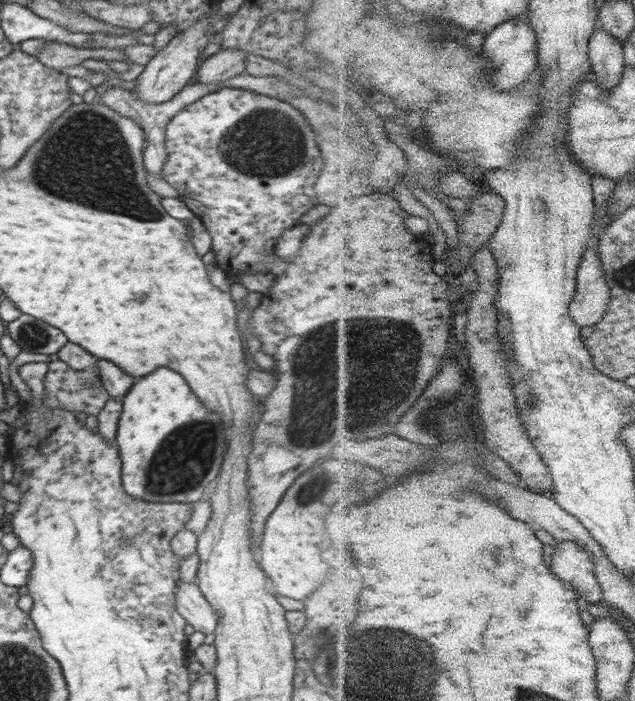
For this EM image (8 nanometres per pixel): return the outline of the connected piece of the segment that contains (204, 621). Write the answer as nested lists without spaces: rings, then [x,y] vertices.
[[[180,579],[177,580],[176,588],[176,611],[193,626],[194,630],[207,634],[215,632],[218,624],[218,615],[214,608],[206,601],[204,594],[197,584],[188,584]]]

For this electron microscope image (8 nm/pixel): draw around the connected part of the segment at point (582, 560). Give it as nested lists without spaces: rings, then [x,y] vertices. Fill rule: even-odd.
[[[562,541],[552,557],[553,570],[566,584],[571,583],[589,603],[605,602],[604,589],[587,548],[576,541]]]

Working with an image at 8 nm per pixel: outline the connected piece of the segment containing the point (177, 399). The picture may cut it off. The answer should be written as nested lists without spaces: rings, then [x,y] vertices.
[[[156,368],[140,378],[123,396],[123,409],[117,424],[116,447],[121,459],[123,489],[134,498],[157,503],[194,503],[202,499],[204,488],[218,477],[227,451],[227,424],[209,411],[184,378],[170,368]]]

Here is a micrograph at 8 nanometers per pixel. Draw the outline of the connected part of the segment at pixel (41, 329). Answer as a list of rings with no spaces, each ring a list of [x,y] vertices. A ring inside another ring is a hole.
[[[28,314],[9,323],[7,330],[21,350],[30,354],[56,354],[67,343],[58,328]]]

